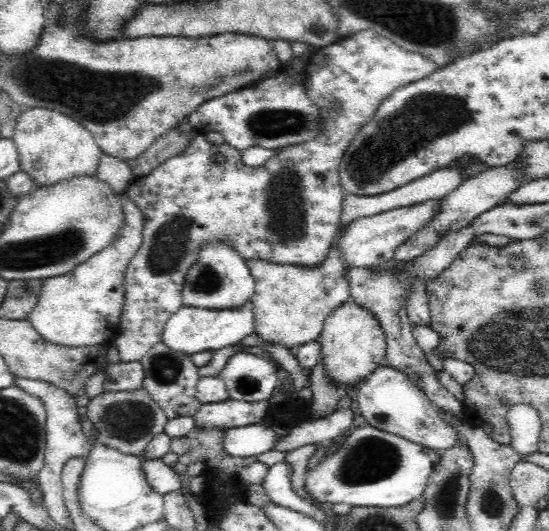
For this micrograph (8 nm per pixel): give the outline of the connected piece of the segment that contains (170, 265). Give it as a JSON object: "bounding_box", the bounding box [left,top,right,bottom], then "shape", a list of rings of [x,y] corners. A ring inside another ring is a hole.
{"bounding_box":[114,30,438,361],"shape":[[[362,30],[342,37],[336,43],[318,48],[304,71],[307,75],[308,97],[321,109],[328,109],[330,101],[337,99],[341,103],[341,110],[326,110],[323,113],[323,132],[318,137],[302,145],[276,149],[275,155],[258,167],[246,166],[242,162],[241,153],[228,143],[220,146],[210,144],[205,133],[190,125],[187,117],[178,121],[175,129],[182,130],[190,137],[185,151],[155,167],[149,175],[136,178],[124,192],[144,214],[144,230],[143,244],[125,271],[125,302],[114,335],[119,361],[141,361],[149,349],[162,341],[166,322],[183,306],[182,287],[186,271],[196,261],[198,249],[204,241],[227,239],[246,261],[259,257],[282,265],[293,263],[304,267],[318,267],[326,259],[328,249],[339,233],[345,194],[339,183],[338,166],[346,147],[356,137],[358,129],[372,117],[376,107],[386,99],[386,95],[406,83],[430,75],[437,69],[438,66],[426,56],[410,53],[374,30]],[[217,154],[224,156],[224,162],[216,160]]]}

